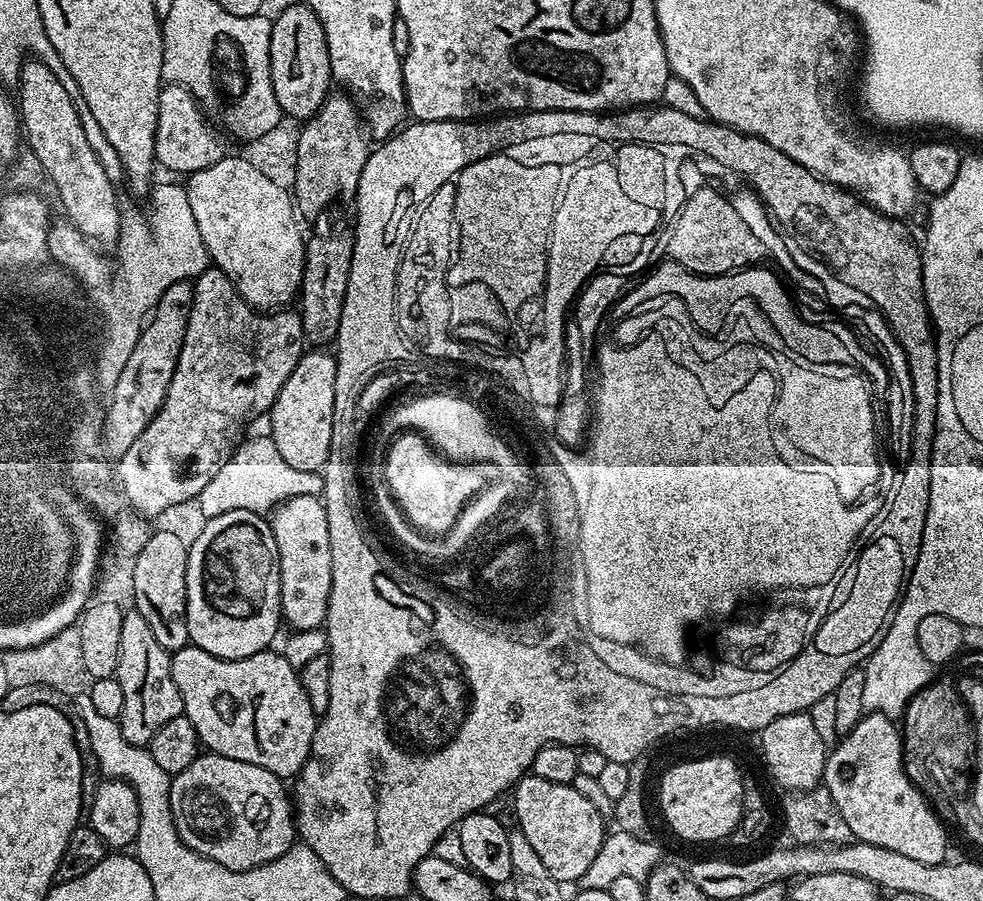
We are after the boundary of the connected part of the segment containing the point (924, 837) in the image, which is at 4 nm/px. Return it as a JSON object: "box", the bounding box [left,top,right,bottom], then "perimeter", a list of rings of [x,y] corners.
{"box":[823,712,949,864],"perimeter":[[[869,712],[860,719],[858,726],[854,726],[854,730],[850,730],[839,737],[838,743],[829,751],[828,761],[824,767],[823,787],[828,788],[830,795],[837,803],[838,810],[841,811],[842,817],[850,826],[853,837],[859,843],[873,844],[874,846],[886,846],[886,850],[894,850],[897,854],[906,854],[906,858],[915,858],[918,862],[926,862],[927,864],[942,864],[949,859],[948,856],[948,832],[939,816],[936,815],[931,804],[924,799],[924,796],[912,784],[912,780],[906,774],[904,769],[904,742],[902,739],[901,729],[898,727],[897,721],[892,716],[884,716],[880,712]]]}

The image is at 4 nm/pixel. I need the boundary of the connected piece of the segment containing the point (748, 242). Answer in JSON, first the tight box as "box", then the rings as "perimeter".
{"box":[666,164,761,276],"perimeter":[[[704,164],[698,172],[700,179],[696,182],[688,182],[684,186],[688,191],[688,197],[684,200],[684,209],[676,212],[676,221],[666,237],[667,259],[681,264],[687,272],[694,272],[698,276],[726,276],[737,270],[759,265],[761,261],[756,257],[758,254],[756,240],[750,236],[750,232],[744,228],[744,224],[738,220],[732,208],[724,200],[720,200],[720,198],[730,198],[730,194],[709,179],[710,174],[714,174],[714,165]]]}

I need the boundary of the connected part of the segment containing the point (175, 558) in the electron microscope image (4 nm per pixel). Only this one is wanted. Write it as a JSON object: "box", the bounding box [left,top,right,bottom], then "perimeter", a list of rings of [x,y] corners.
{"box":[130,530,189,654],"perimeter":[[[159,530],[153,531],[142,546],[142,552],[130,565],[134,574],[134,590],[131,595],[135,611],[146,618],[154,638],[170,654],[180,648],[189,647],[188,623],[186,622],[186,566],[188,546],[183,545],[177,535]]]}

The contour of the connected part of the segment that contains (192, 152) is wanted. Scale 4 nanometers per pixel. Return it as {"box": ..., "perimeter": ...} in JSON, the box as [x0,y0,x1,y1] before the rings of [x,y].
{"box":[154,84,226,174],"perimeter":[[[164,84],[161,87],[154,138],[156,163],[161,169],[164,167],[172,172],[191,174],[214,166],[226,154],[223,138],[214,129],[208,128],[204,112],[196,104],[199,104],[197,97],[180,84]]]}

